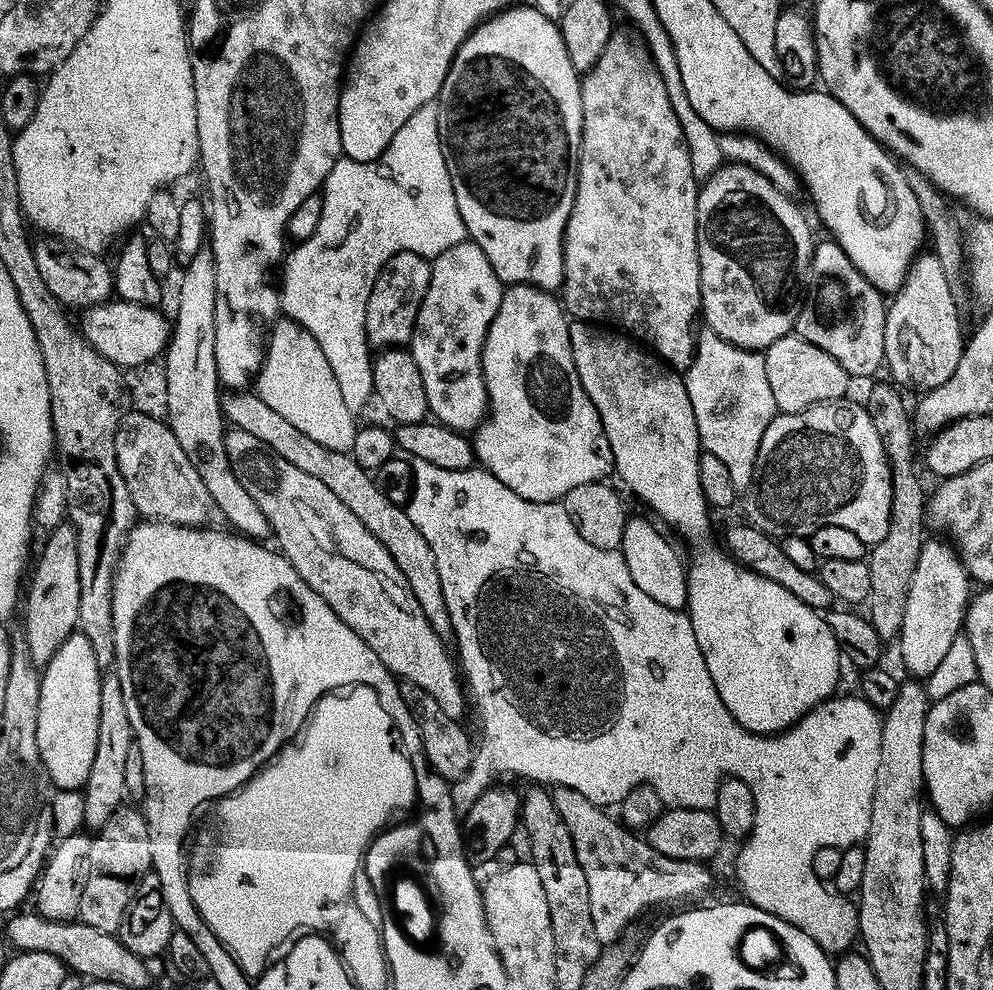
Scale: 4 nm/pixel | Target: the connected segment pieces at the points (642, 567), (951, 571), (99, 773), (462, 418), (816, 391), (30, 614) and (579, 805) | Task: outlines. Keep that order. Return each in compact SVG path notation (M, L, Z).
M629 515L626 526L622 530L622 542L618 549L626 558L626 567L630 570L630 578L634 578L634 586L654 598L661 606L683 609L688 603L688 574L686 564L680 561L672 544L644 516Z
M926 550L921 554L910 582L910 594L906 594L906 618L902 618L898 637L900 660L910 675L926 678L938 670L950 646L954 646L954 638L961 635L973 592L973 581L955 551Z
M115 670L107 671L100 679L98 710L98 746L94 746L94 763L90 765L90 774L82 789L84 828L88 830L99 830L126 800L125 763L134 737L126 714L126 701L122 698L122 682L118 682Z
M468 238L458 246L450 246L450 250L442 250L442 254L435 256L431 265L430 286L418 310L410 351L418 366L418 374L422 374L422 386L426 386L429 413L443 424L445 429L457 428L460 432L471 433L484 423L488 411L488 391L482 370L482 354L490 322L494 322L498 306L504 297L505 285L500 283L498 274L494 274L490 258L486 258L486 254L482 254L478 245Z
M795 334L778 338L778 342L763 349L762 355L766 366L766 382L770 382L770 394L774 394L774 402L780 412L801 412L815 404L824 404L828 400L839 401L843 397L840 395L847 390L850 383L848 372L842 370L842 366L838 366L838 362L834 362L834 358L826 354L826 350L818 350L814 342L806 342L806 338Z
M61 522L47 538L37 562L35 559L33 563L22 606L26 632L24 648L38 668L47 665L66 638L77 629L79 569L76 531L73 530L71 524Z
M562 788L551 789L552 801L558 814L562 814L562 822L566 822L566 830L570 830L570 838L574 842L574 854L578 854L578 866L582 866L582 874L586 874L586 886L590 890L590 915L594 921L594 931L598 933L598 942L602 946L612 946L616 940L647 908L656 908L659 904L676 904L687 896L700 896L712 884L712 872L707 863L699 860L675 860L666 858L666 854L658 854L647 839L641 838L635 831L629 831L624 824L611 820L601 805L590 802L578 790Z

